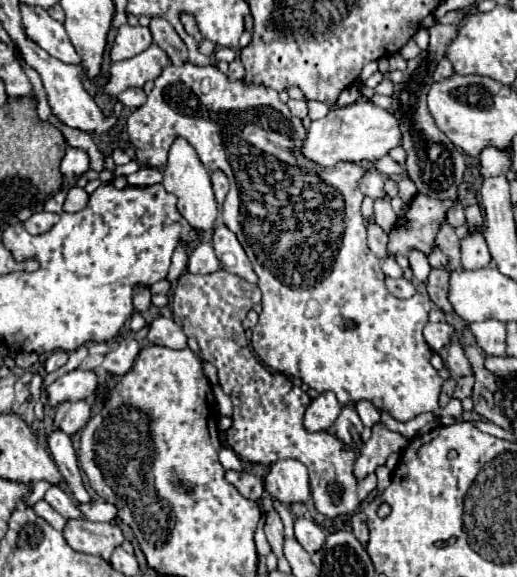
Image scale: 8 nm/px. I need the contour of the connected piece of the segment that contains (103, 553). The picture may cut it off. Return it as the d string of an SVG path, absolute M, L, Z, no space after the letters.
M70 519L64 529L64 539L74 551L96 555L106 561L110 559L112 551L124 543L124 535L118 525L94 523L88 519Z

